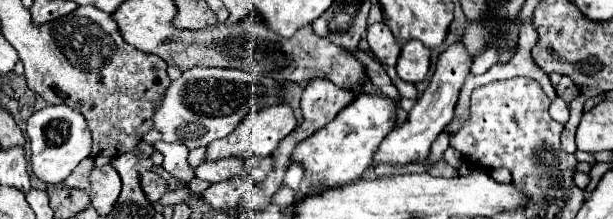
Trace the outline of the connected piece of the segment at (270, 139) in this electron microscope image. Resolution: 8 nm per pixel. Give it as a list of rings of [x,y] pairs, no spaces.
[[[278,103],[278,105],[270,105],[270,107],[264,107],[264,109],[256,109],[252,113],[248,113],[240,125],[236,127],[236,131],[232,131],[232,135],[224,137],[224,139],[216,139],[212,141],[206,149],[206,159],[208,161],[216,161],[216,159],[222,159],[222,157],[268,157],[276,147],[278,143],[290,133],[294,131],[296,127],[296,117],[294,117],[294,111],[288,103]]]

